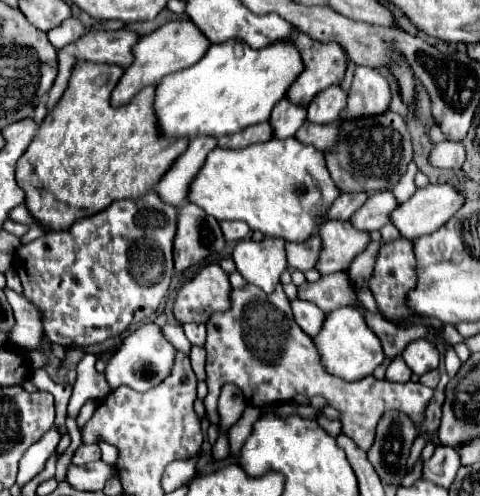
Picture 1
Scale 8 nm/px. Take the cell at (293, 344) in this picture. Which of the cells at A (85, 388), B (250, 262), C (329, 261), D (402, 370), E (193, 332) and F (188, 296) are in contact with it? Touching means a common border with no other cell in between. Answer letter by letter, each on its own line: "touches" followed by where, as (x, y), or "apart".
A: apart
B: touches (263, 289)
C: apart
D: touches (397, 382)
E: touches (206, 334)
F: touches (222, 311)

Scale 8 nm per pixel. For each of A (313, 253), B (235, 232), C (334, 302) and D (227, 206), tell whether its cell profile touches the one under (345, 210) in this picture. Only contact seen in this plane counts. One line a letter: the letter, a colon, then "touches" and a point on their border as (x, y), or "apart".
A: apart
B: apart
C: apart
D: touches (331, 206)

